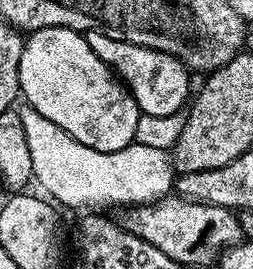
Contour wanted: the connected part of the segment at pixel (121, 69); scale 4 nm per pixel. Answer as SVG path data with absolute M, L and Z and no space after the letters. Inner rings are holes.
M101 30L87 31L86 37L90 48L94 48L94 56L98 56L98 60L105 62L112 73L128 87L128 91L132 93L138 104L141 115L168 118L171 114L179 115L185 109L190 98L190 90L188 94L190 71L177 58L166 52L158 52L154 48L119 42L114 40L114 36L106 36L106 32Z

